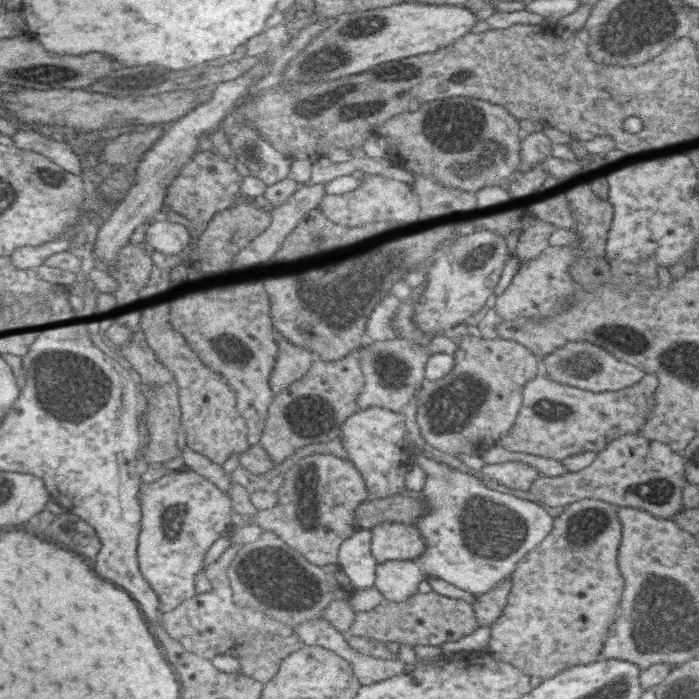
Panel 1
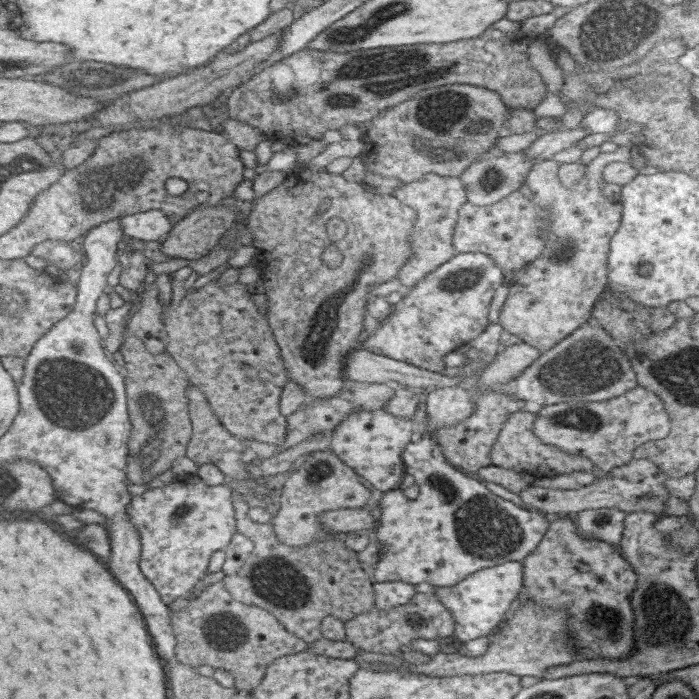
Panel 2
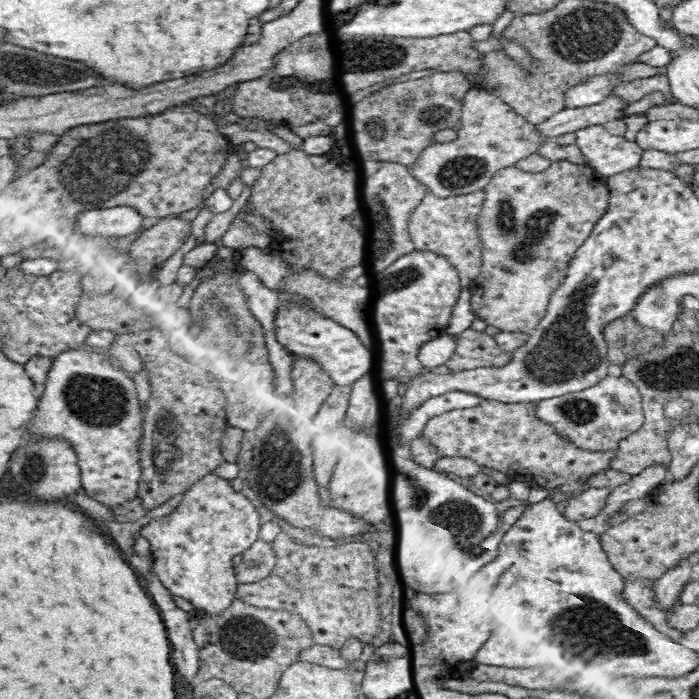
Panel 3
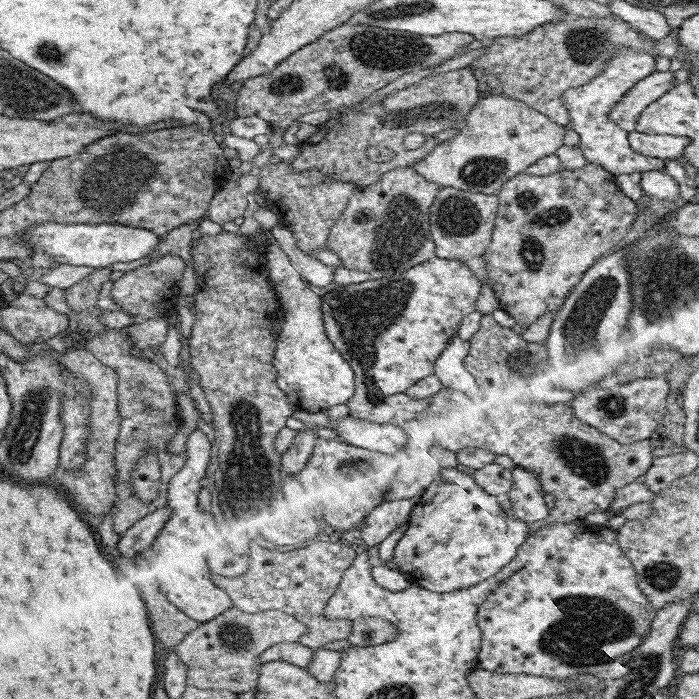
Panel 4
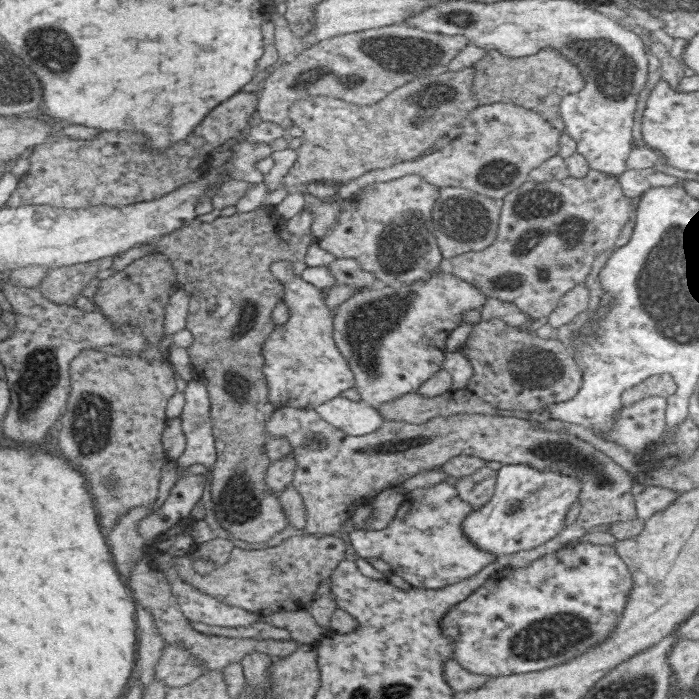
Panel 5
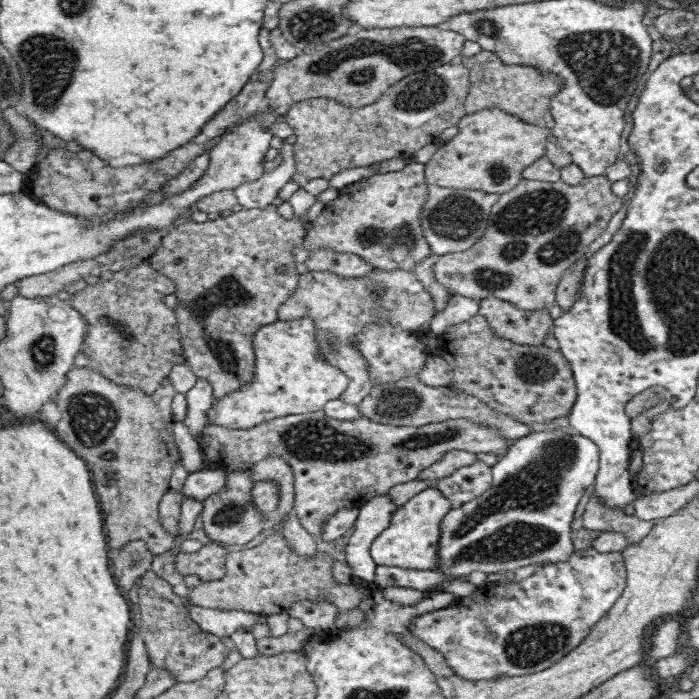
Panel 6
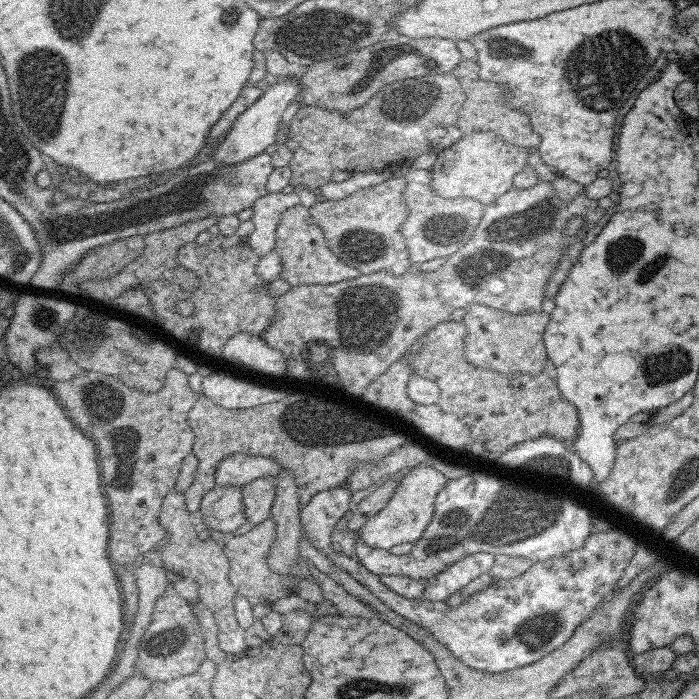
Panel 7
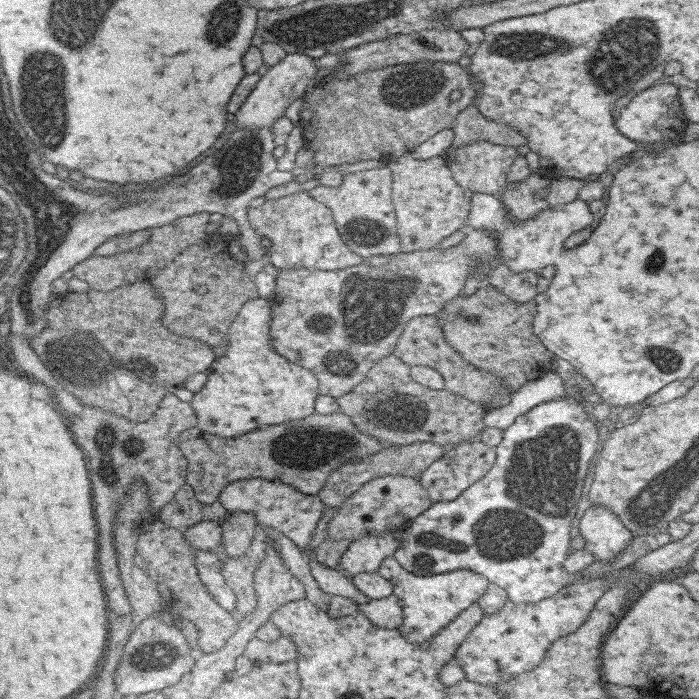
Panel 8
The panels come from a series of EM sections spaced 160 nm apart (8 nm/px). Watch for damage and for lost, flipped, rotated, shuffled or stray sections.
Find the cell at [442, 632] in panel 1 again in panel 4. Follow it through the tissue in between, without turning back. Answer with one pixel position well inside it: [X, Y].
[374, 631]

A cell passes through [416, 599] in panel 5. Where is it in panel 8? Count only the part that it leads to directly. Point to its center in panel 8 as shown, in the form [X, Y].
[364, 686]

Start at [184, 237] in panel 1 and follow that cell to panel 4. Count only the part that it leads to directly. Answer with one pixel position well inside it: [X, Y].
[80, 245]

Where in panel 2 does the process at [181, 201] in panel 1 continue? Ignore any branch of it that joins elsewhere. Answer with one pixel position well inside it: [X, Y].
[127, 175]

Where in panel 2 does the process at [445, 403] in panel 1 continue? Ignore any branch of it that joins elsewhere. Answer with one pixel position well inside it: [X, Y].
[468, 446]

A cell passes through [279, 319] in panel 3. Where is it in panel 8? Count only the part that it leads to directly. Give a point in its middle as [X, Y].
[252, 386]

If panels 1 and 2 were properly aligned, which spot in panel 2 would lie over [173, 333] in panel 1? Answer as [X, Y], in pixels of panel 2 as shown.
[178, 350]

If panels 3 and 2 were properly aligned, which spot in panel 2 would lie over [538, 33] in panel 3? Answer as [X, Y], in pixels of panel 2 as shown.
[562, 40]

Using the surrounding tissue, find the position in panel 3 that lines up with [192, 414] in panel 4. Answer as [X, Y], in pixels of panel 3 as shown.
[221, 409]

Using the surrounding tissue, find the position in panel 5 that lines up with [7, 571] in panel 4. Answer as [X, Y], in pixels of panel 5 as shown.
[6, 561]

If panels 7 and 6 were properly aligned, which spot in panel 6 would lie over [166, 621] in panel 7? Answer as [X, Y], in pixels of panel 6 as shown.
[161, 632]

